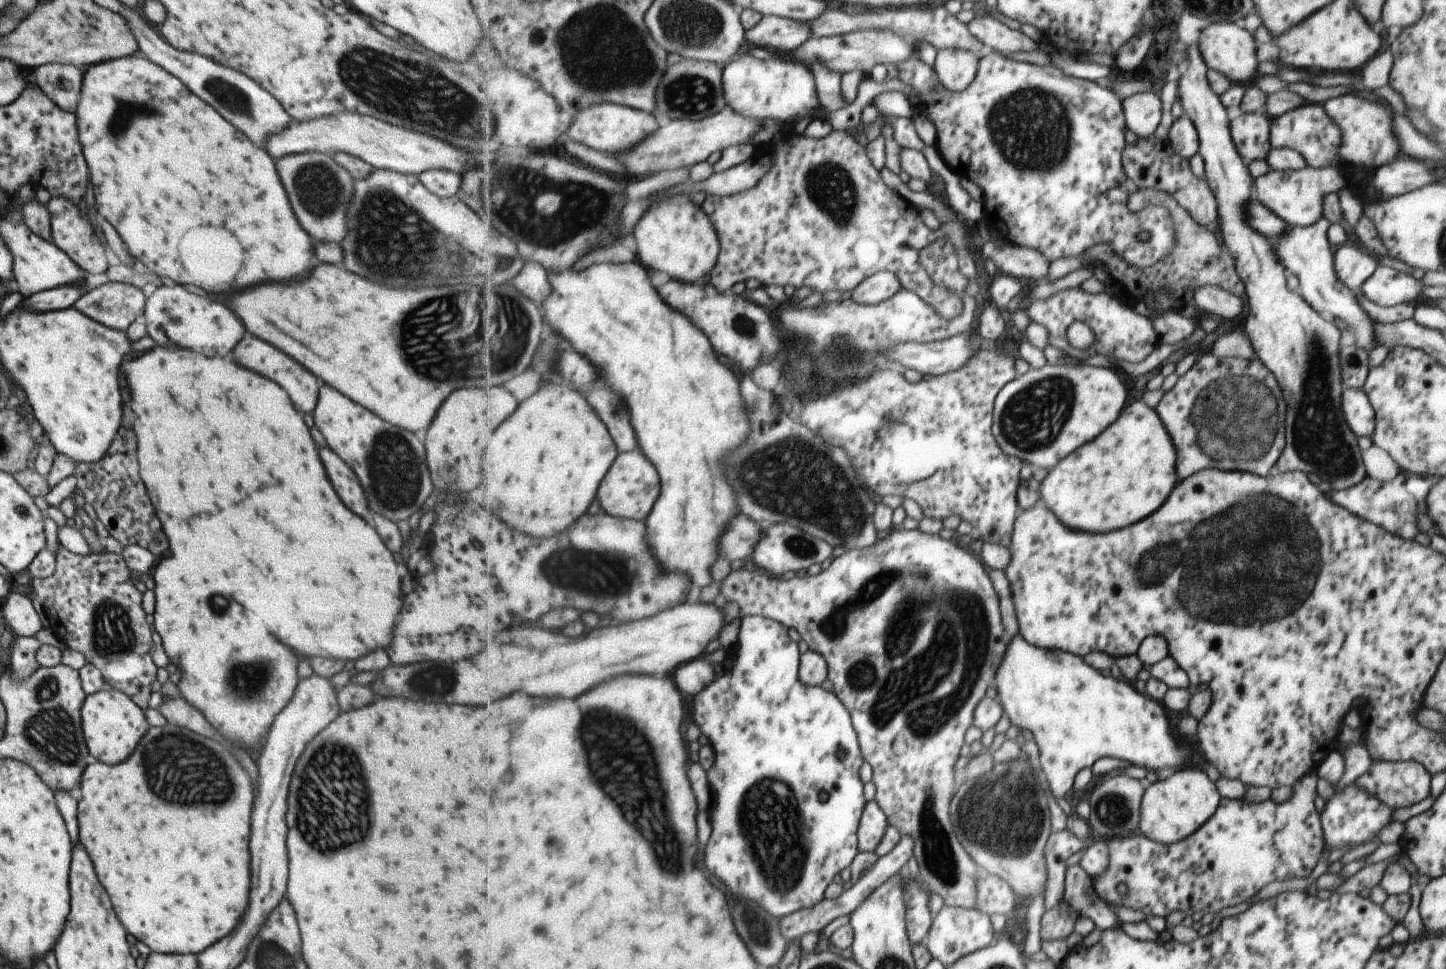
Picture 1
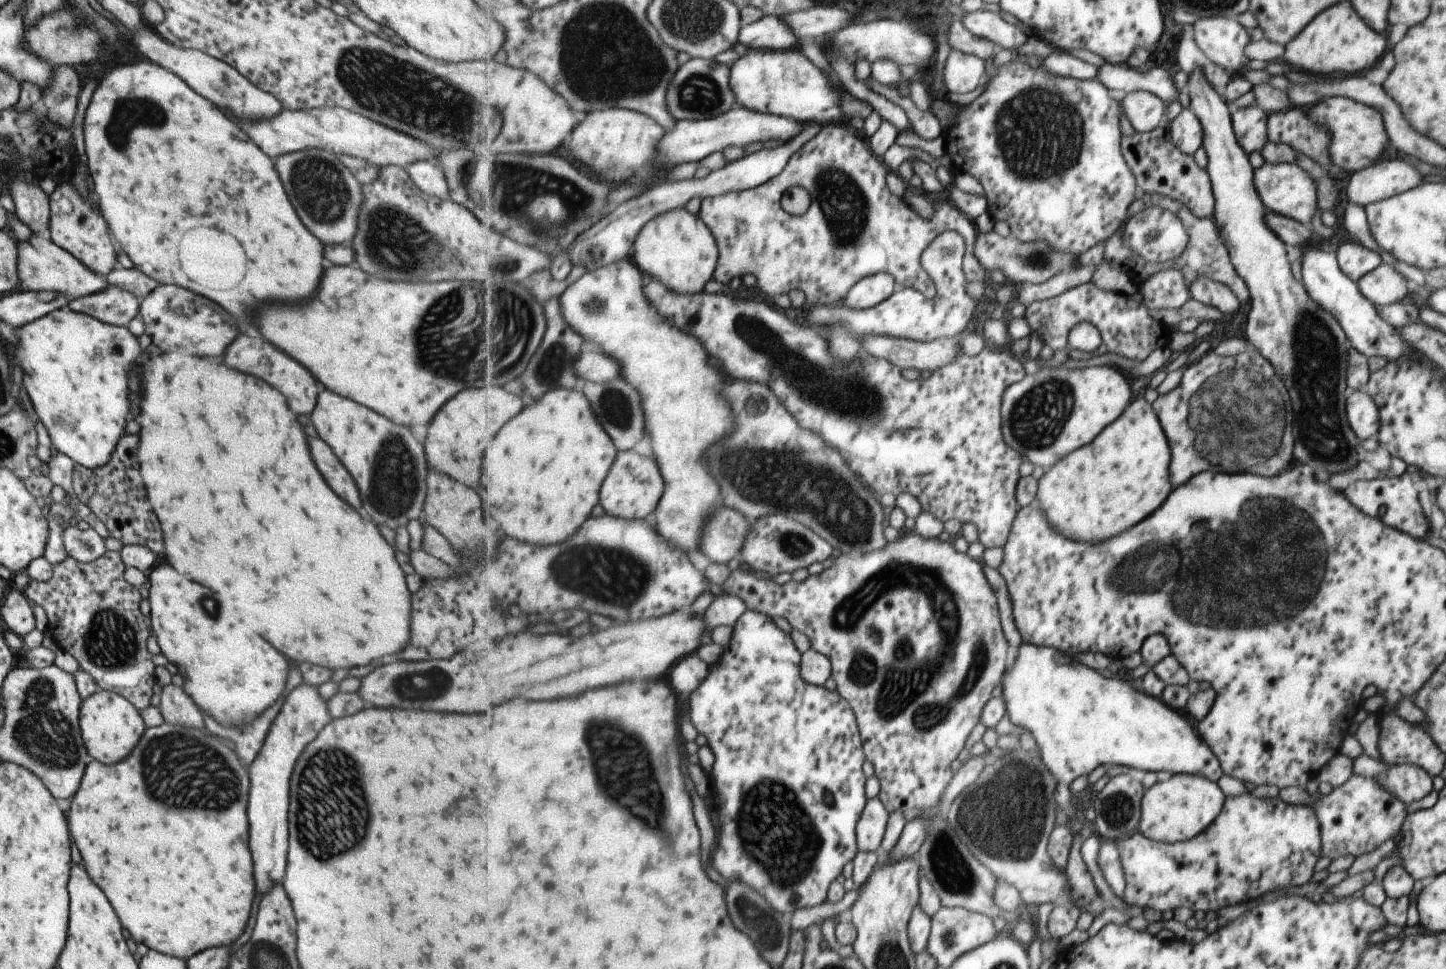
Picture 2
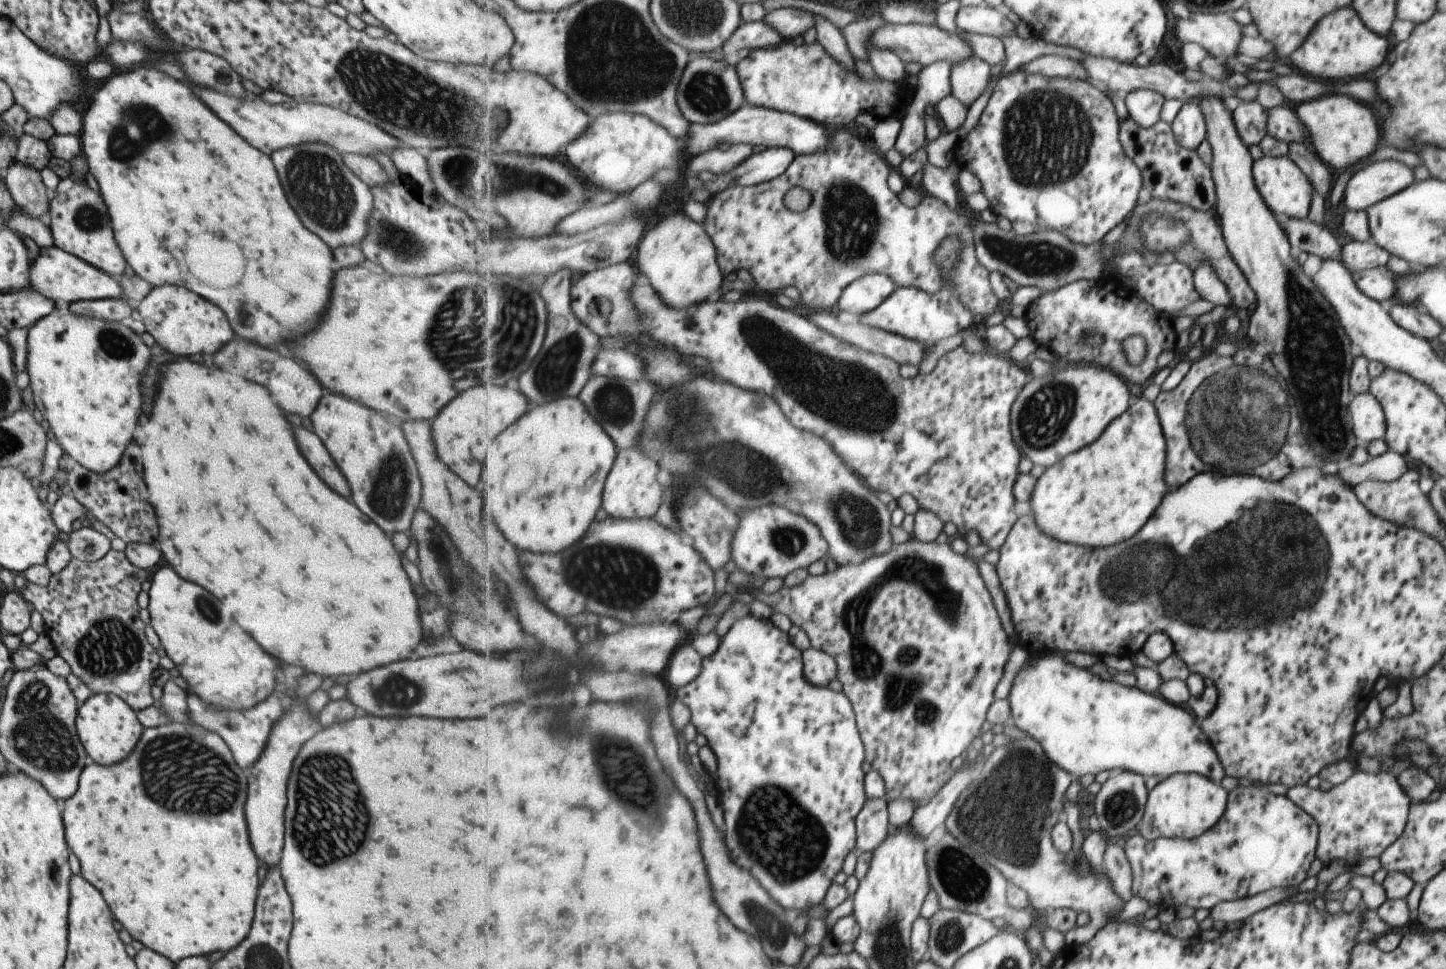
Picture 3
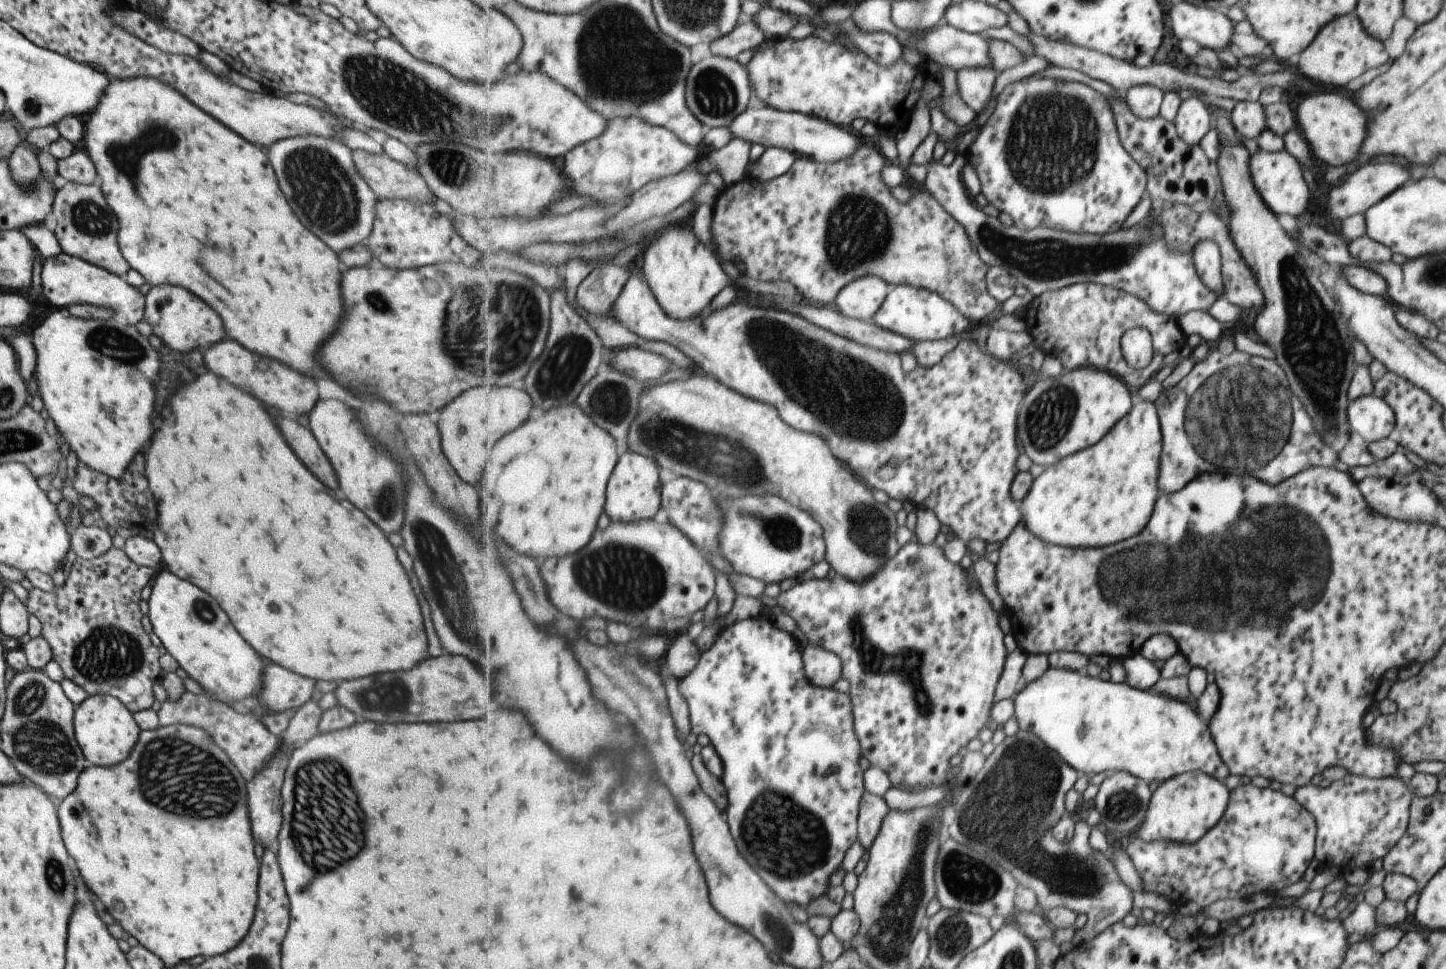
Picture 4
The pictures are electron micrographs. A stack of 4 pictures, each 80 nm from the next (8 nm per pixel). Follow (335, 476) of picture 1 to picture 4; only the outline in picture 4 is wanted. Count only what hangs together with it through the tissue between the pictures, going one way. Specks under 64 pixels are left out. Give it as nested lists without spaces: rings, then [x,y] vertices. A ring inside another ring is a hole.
[[[279,420],[279,430],[283,432],[283,438],[287,440],[287,446],[295,452],[295,456],[303,462],[303,466],[323,486],[329,486],[331,490],[335,490],[337,488],[337,478],[335,478],[325,454],[321,452],[315,438],[311,436],[311,432],[307,428],[299,426],[297,422],[291,422],[291,420]]]

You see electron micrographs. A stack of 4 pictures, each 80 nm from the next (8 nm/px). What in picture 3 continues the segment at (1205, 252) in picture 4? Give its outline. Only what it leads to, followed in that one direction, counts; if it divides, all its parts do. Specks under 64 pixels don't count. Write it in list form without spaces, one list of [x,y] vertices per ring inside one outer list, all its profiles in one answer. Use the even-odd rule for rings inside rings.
[[[1209,263],[1200,264],[1193,273],[1195,290],[1199,292],[1201,299],[1211,302],[1214,306],[1228,308],[1231,305],[1227,287],[1215,276]]]

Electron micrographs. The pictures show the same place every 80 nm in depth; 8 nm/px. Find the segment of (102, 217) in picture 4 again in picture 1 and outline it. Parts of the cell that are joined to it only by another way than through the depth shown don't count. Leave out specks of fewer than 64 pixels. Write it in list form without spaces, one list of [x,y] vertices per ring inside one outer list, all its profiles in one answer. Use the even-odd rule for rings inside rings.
[[[51,197],[44,206],[50,216],[51,243],[64,252],[85,274],[101,274],[108,267],[103,245],[93,234],[91,220],[82,218],[74,204],[63,197]]]

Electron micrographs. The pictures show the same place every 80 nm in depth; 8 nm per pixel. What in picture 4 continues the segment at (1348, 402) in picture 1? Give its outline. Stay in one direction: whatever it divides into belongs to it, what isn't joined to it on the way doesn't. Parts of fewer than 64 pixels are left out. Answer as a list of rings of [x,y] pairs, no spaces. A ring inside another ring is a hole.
[[[1372,394],[1351,400],[1346,417],[1351,432],[1363,438],[1362,445],[1384,439],[1394,428],[1391,408]]]

